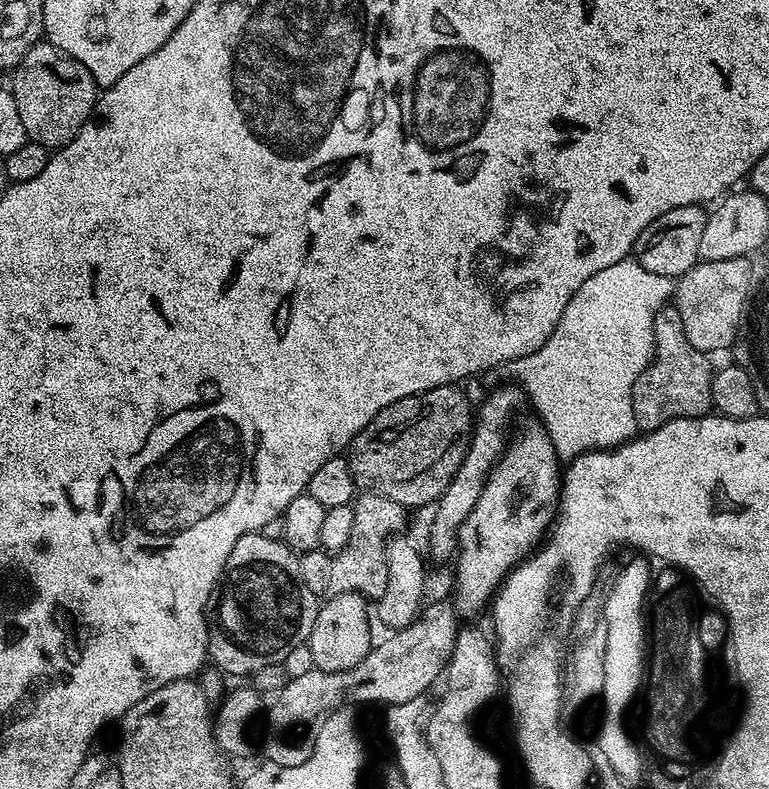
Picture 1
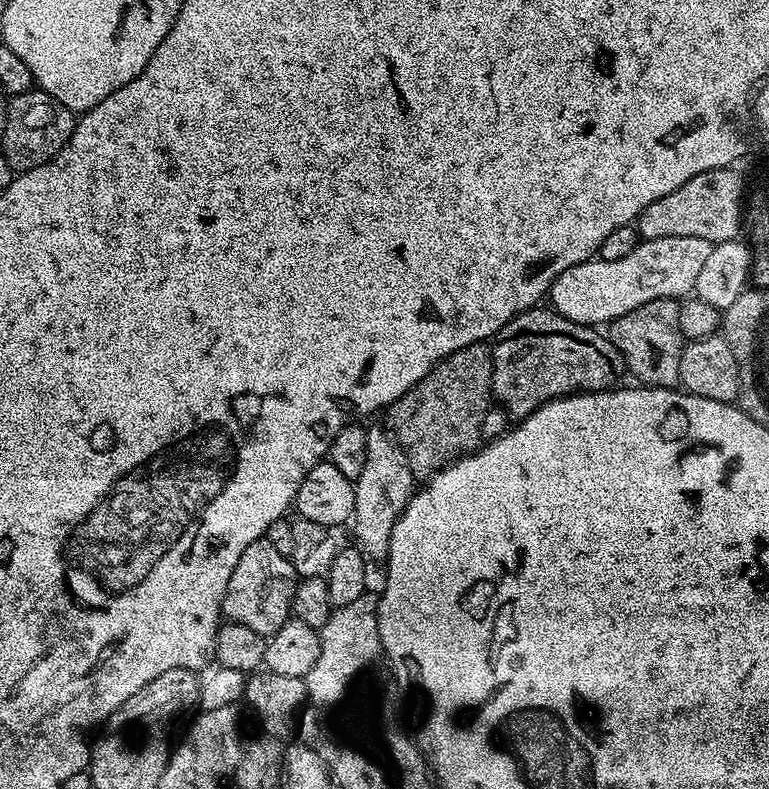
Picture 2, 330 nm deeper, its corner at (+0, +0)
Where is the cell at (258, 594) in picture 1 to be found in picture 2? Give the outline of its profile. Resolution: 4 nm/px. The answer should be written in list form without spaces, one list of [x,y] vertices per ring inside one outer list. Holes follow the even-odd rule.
[[[267,538],[250,542],[250,546],[242,550],[242,558],[238,558],[234,574],[230,574],[222,605],[223,615],[233,624],[250,626],[254,634],[262,634],[266,638],[273,636],[293,615],[292,600],[297,583],[298,577],[289,557],[278,554]]]

